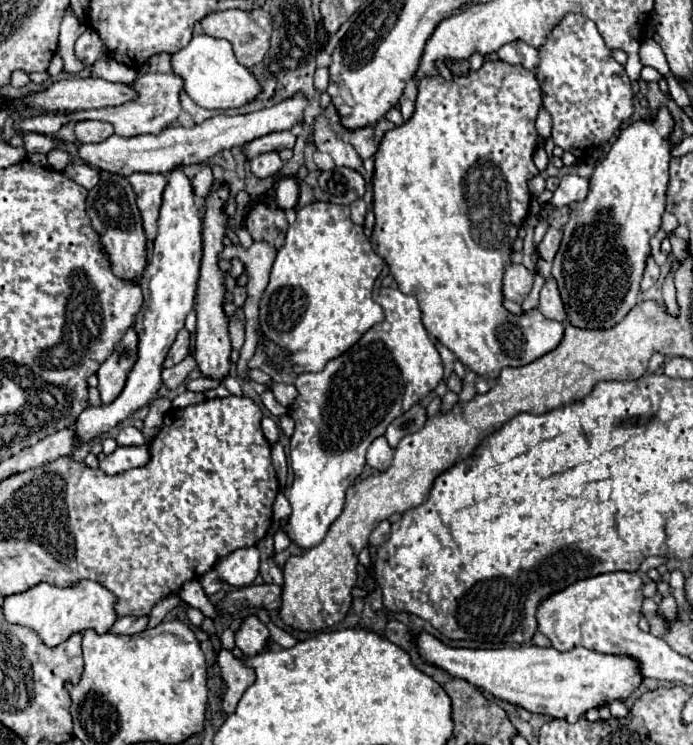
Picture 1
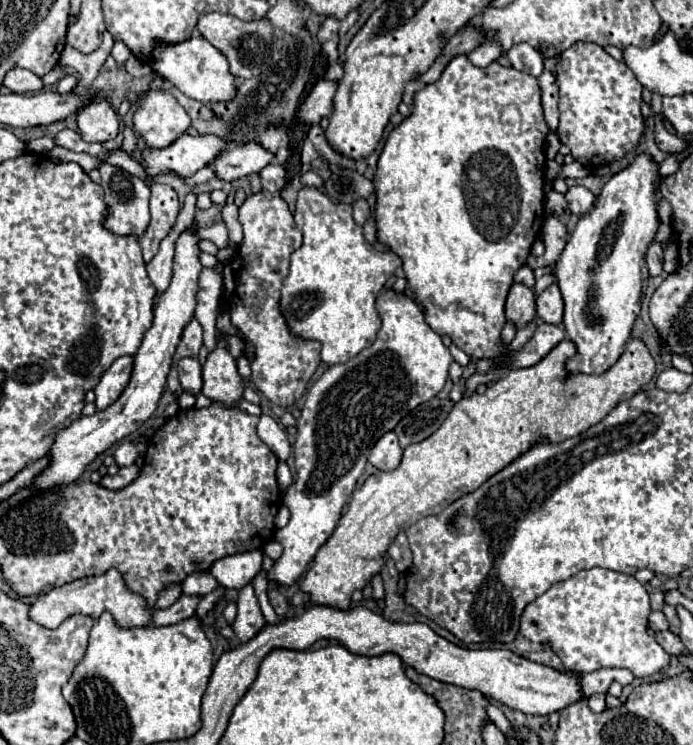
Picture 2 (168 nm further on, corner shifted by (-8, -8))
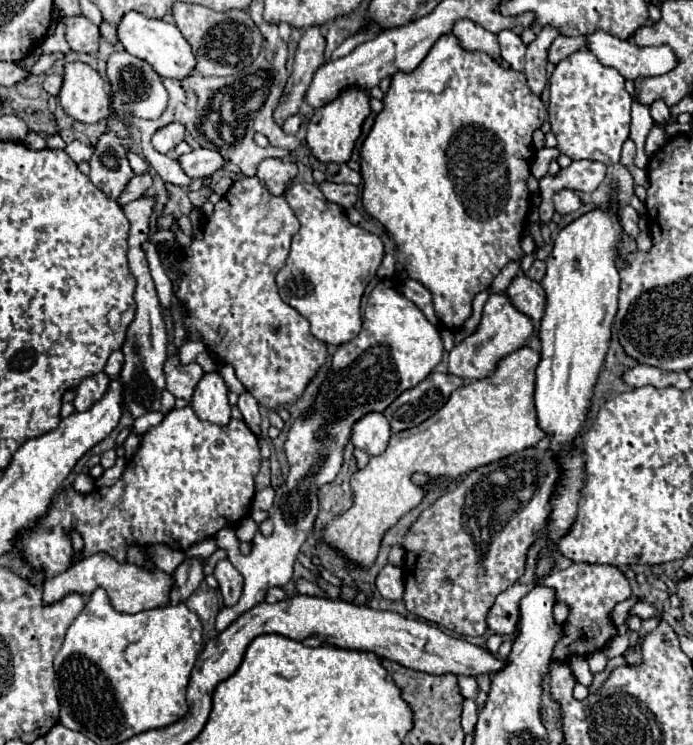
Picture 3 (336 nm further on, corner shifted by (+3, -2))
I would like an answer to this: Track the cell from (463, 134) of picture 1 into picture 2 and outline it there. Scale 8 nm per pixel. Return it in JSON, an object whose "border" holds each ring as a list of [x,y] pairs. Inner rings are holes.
{"border":[[[455,56],[437,82],[427,84],[423,90],[419,90],[415,94],[413,112],[411,112],[409,118],[405,118],[389,134],[389,138],[383,146],[383,152],[379,156],[377,172],[375,172],[373,178],[374,193],[377,196],[377,208],[374,211],[374,218],[377,220],[377,240],[381,244],[385,244],[391,252],[395,252],[403,260],[403,272],[405,272],[405,278],[407,278],[407,286],[415,292],[415,300],[423,308],[427,324],[439,336],[447,334],[453,340],[453,344],[459,346],[473,360],[487,358],[487,360],[491,360],[491,366],[505,366],[507,370],[535,366],[539,360],[543,360],[565,338],[563,326],[539,322],[535,334],[531,336],[531,340],[521,350],[511,352],[509,344],[501,342],[501,330],[505,326],[507,292],[513,284],[515,272],[527,262],[529,250],[531,250],[533,242],[537,240],[537,236],[539,236],[539,232],[545,224],[545,208],[543,208],[545,190],[543,190],[543,184],[545,184],[545,138],[547,138],[547,134],[549,134],[549,130],[545,126],[543,108],[541,108],[541,88],[539,88],[539,82],[537,82],[535,76],[519,72],[511,66],[505,68],[497,62],[489,64],[487,68],[477,68],[467,60],[467,56]]]}

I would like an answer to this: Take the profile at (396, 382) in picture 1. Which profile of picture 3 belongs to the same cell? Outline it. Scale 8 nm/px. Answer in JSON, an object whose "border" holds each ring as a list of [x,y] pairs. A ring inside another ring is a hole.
{"border":[[[384,278],[370,292],[364,308],[364,326],[360,334],[342,344],[332,360],[332,370],[320,386],[314,400],[312,416],[296,420],[288,432],[286,456],[290,474],[276,490],[274,506],[268,510],[274,520],[274,532],[268,538],[254,538],[248,556],[238,552],[233,528],[218,530],[212,538],[228,552],[234,568],[244,576],[242,596],[238,604],[226,606],[216,616],[216,630],[226,630],[240,614],[260,604],[274,586],[284,586],[292,578],[292,568],[300,546],[312,530],[318,514],[318,488],[332,482],[342,468],[342,446],[352,434],[352,426],[368,412],[384,412],[404,390],[422,382],[442,360],[442,340],[438,328],[432,326],[422,310],[402,294],[400,278]]]}

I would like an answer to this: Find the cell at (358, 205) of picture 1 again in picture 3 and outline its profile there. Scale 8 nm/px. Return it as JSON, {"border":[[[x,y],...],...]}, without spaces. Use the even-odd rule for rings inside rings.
{"border":[[[322,182],[320,184],[322,194],[330,200],[340,204],[342,208],[352,208],[358,198],[358,188],[352,184],[334,184],[334,182]]]}

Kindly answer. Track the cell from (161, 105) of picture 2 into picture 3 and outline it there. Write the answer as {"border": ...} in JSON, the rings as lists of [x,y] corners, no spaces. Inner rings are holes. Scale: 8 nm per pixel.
{"border":[[[178,122],[168,124],[164,128],[160,128],[154,136],[152,136],[152,146],[160,152],[160,154],[170,154],[182,140],[184,140],[184,132],[186,128]]]}

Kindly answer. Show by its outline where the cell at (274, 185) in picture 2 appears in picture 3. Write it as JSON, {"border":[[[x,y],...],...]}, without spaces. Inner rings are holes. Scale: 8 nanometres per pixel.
{"border":[[[268,158],[258,166],[258,178],[260,182],[270,190],[274,196],[282,196],[288,184],[296,178],[298,168],[294,162],[288,160],[278,160],[278,158]]]}

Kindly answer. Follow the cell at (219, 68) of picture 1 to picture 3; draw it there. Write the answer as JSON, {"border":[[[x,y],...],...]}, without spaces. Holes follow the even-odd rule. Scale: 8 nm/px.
{"border":[[[132,10],[132,12],[124,14],[124,18],[118,22],[116,34],[118,34],[120,44],[130,54],[146,60],[164,78],[184,78],[184,76],[190,74],[190,70],[196,64],[196,58],[194,58],[194,54],[190,50],[190,44],[180,34],[180,30],[172,22],[168,22],[168,20],[146,18],[140,12]]]}

